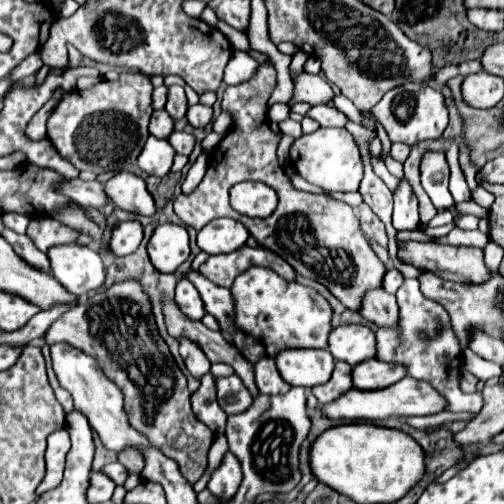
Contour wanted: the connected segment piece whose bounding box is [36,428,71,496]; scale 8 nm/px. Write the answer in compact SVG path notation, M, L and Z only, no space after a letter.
M66 428L52 432L48 436L48 448L46 448L46 476L36 488L36 496L56 488L62 480L62 472L65 470L66 456L71 447L69 433Z

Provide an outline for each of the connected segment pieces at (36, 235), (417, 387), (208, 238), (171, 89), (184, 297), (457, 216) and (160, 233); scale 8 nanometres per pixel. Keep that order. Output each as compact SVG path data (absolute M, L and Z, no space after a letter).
M36 216L28 224L28 236L36 244L38 250L46 252L54 244L68 244L78 240L78 232L74 228L68 228L66 224L60 224L54 218L48 216Z
M406 376L406 378L398 380L396 384L384 388L384 390L364 392L364 390L352 388L344 396L322 406L322 414L330 420L384 420L390 416L398 416L398 418L428 416L428 414L442 412L444 406L446 406L446 400L430 384Z
M216 218L198 232L198 246L206 254L226 254L232 252L248 240L248 230L230 218Z
M168 86L168 104L166 104L166 110L168 110L168 114L174 120L186 116L188 104L186 104L186 94L184 94L182 86Z
M182 278L176 284L176 304L190 320L200 320L206 314L204 304L200 300L200 294L188 278Z
M452 208L452 216L454 216L454 224L460 230L474 230L478 226L478 218L470 216L470 214L460 214L458 210Z
M160 224L148 240L148 256L156 270L164 274L174 272L190 256L186 228L176 224Z

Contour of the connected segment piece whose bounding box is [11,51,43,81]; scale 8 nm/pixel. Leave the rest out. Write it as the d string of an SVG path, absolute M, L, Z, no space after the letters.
M36 52L20 63L12 72L11 80L19 81L37 71L43 66L40 58L40 52Z

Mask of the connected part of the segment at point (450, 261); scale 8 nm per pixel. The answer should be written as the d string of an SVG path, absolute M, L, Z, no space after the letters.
M404 240L404 242L398 242L398 260L416 268L430 270L436 276L452 282L484 282L490 276L490 270L484 266L484 260L482 260L482 250L474 246L450 246L450 244L438 244L438 242Z

